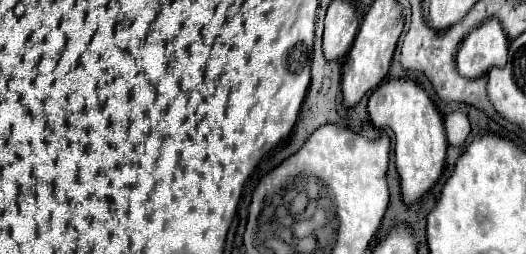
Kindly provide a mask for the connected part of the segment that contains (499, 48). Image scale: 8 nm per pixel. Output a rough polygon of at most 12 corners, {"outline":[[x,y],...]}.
{"outline":[[487,19],[463,39],[457,69],[481,77],[507,63],[509,39]]}

